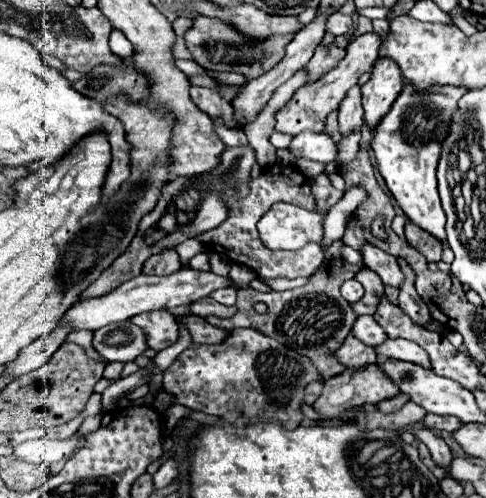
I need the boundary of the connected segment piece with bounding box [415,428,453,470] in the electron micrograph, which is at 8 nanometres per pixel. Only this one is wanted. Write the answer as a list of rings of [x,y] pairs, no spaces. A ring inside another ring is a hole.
[[[417,428],[415,430],[415,438],[429,448],[433,460],[439,466],[443,466],[445,470],[449,470],[449,462],[453,460],[453,456],[451,456],[451,450],[449,450],[449,446],[445,444],[445,440],[441,436],[437,436],[431,428]]]

